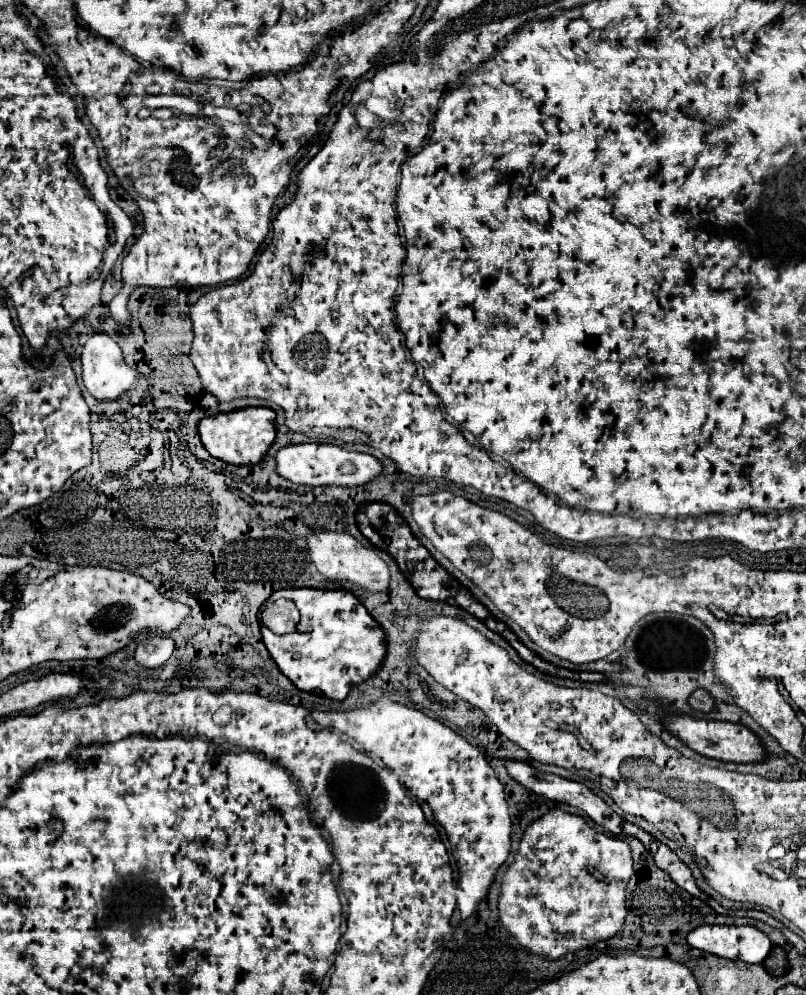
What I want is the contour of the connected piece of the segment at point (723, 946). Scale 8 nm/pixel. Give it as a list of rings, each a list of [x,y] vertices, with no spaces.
[[[698,926],[686,940],[692,948],[748,964],[760,964],[772,948],[768,936],[754,926]]]

